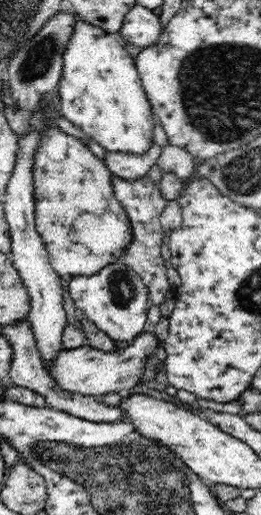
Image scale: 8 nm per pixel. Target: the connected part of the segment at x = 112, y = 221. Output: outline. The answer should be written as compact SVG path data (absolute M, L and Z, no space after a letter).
M50 127L41 136L34 160L35 227L54 271L60 276L92 276L105 266L121 261L124 251L133 242L133 230L125 208L115 197L112 173L104 160L98 159L86 144L60 127Z

